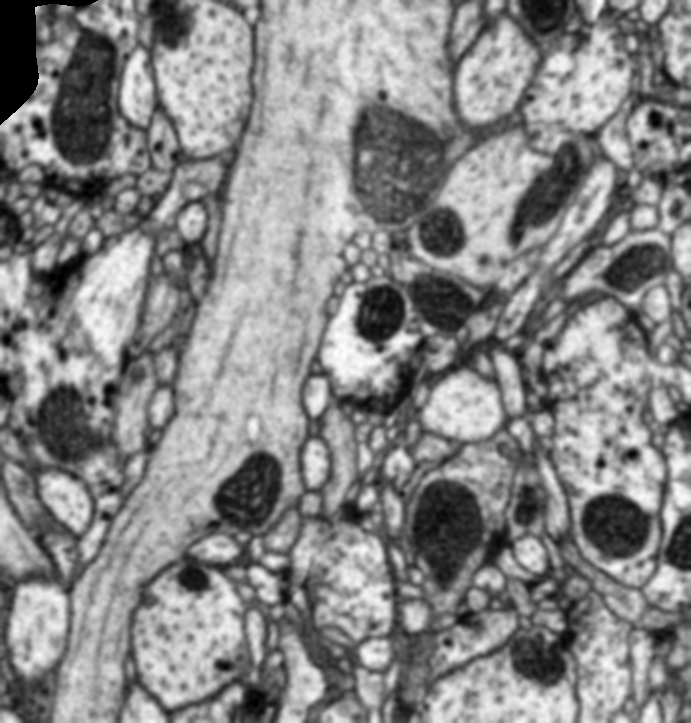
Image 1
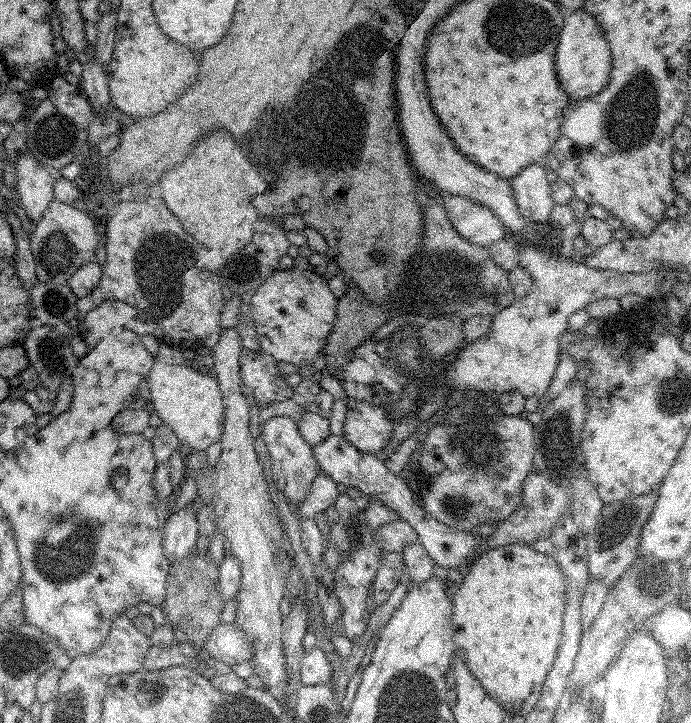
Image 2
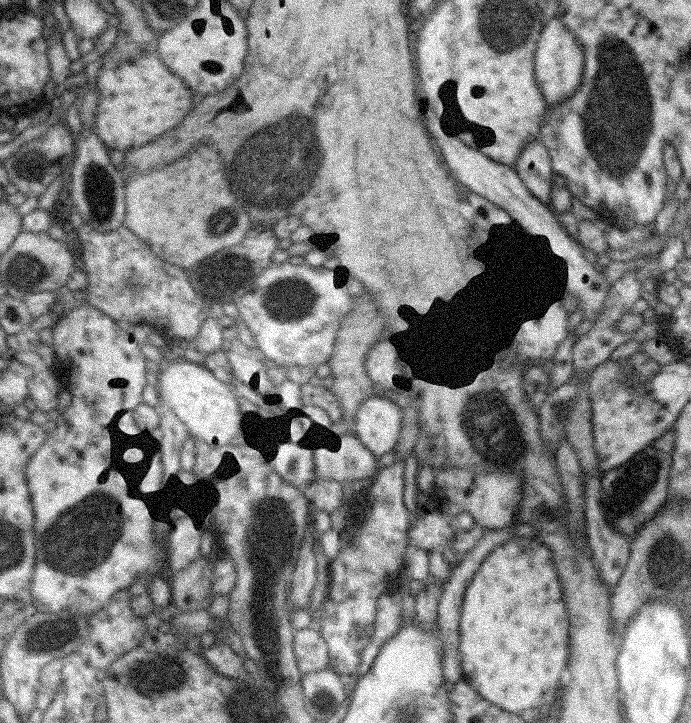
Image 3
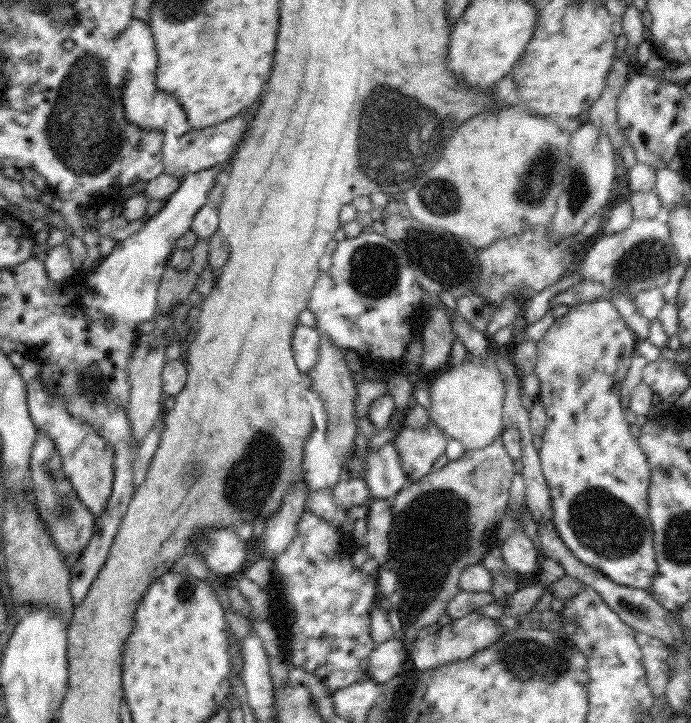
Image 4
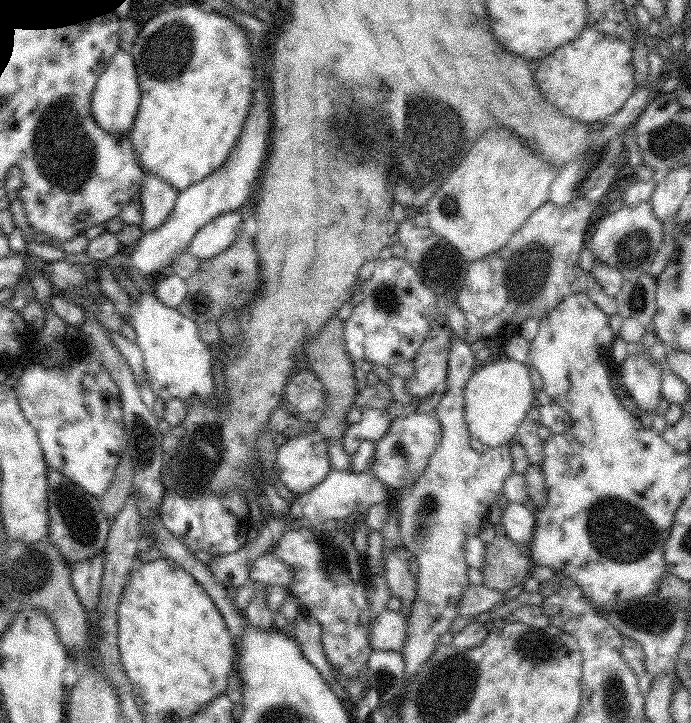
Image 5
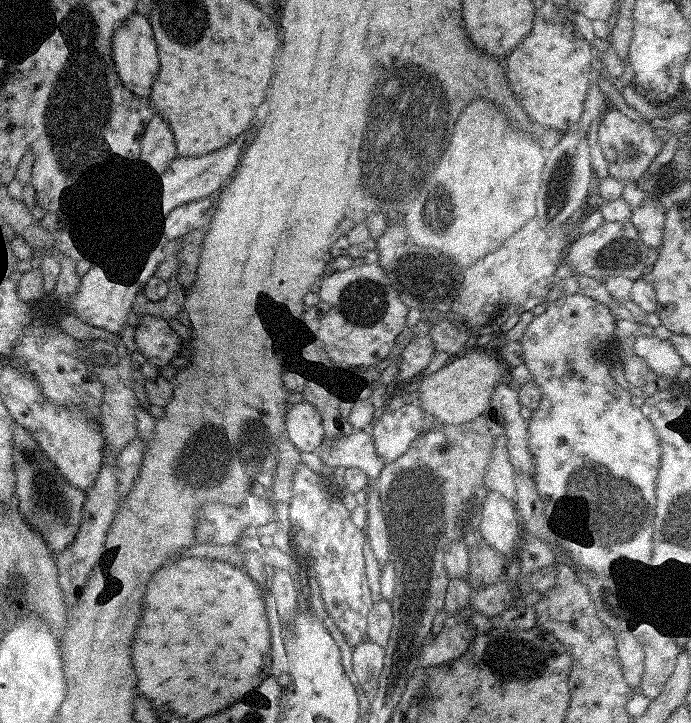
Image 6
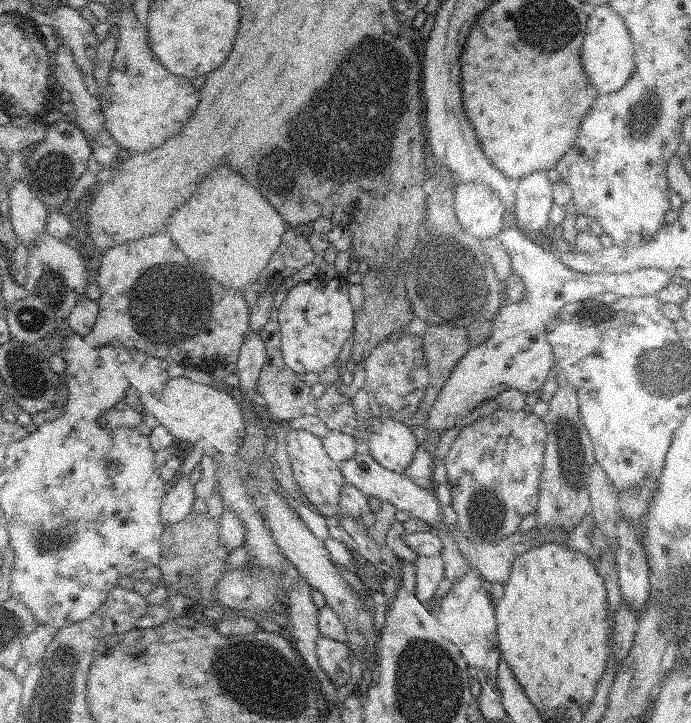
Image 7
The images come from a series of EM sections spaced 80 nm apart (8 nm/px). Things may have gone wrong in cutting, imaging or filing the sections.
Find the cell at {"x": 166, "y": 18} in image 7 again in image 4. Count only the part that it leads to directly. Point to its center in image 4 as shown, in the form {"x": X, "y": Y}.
{"x": 491, "y": 38}

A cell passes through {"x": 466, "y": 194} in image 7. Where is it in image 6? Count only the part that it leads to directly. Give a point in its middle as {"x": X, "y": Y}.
{"x": 198, "y": 215}

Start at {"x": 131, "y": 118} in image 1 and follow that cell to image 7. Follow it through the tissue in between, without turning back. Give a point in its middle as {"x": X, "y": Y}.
{"x": 605, "y": 52}

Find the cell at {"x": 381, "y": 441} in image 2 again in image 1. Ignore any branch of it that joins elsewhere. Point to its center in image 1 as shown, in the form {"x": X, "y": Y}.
{"x": 316, "y": 459}

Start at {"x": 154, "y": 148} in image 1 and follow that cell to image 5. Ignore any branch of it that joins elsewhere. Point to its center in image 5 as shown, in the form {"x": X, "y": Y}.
{"x": 159, "y": 197}

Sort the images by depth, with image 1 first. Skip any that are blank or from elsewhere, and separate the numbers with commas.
1, 4, 6, 3, 5, 2, 7

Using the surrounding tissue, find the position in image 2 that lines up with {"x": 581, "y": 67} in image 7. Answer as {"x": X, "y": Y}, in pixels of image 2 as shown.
{"x": 560, "y": 69}

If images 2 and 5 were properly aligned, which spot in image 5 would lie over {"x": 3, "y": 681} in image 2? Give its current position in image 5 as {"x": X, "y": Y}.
{"x": 675, "y": 644}

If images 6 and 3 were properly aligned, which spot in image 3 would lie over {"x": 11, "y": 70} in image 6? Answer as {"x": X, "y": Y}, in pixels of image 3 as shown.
{"x": 686, "y": 62}

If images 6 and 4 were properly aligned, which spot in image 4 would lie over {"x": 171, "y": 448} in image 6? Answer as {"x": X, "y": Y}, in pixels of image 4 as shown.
{"x": 175, "y": 448}

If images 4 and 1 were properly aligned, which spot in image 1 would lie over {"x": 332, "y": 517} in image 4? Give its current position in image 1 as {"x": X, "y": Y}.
{"x": 326, "y": 511}

